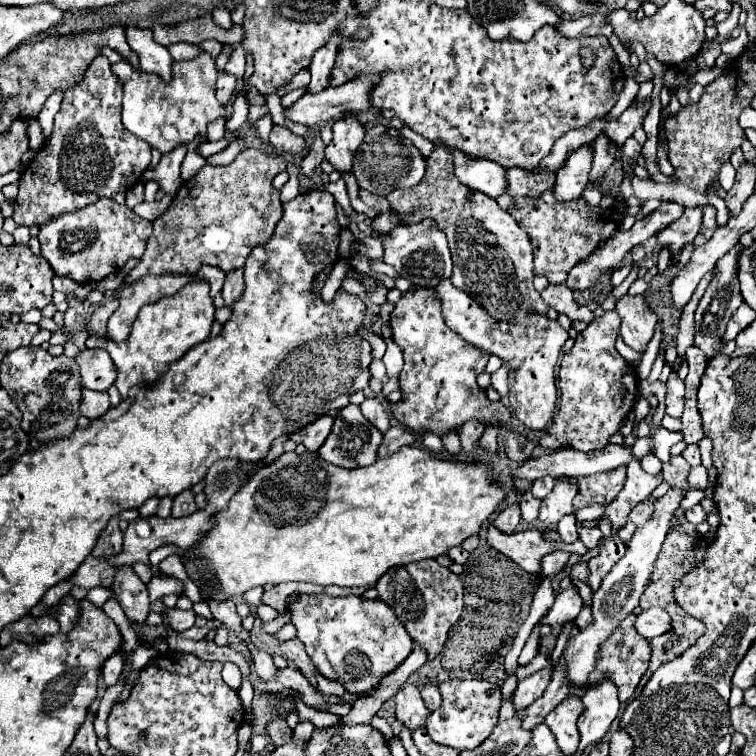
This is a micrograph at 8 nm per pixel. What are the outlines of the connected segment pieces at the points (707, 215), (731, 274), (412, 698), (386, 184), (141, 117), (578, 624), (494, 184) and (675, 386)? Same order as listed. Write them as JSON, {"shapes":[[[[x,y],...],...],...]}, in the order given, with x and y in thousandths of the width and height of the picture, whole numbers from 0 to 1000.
{"shapes":[[[[933,270],[933,272],[927,272],[927,278],[930,278],[930,294],[927,294],[927,304],[925,304],[925,310],[922,310],[919,317],[917,317],[917,325],[919,325],[919,328],[927,325],[930,320],[935,320],[935,317],[943,312],[943,307],[948,304],[946,275],[943,275],[940,270]]],[[[975,323],[975,328],[964,331],[946,352],[946,362],[922,405],[919,413],[919,458],[927,460],[933,466],[935,474],[948,471],[951,466],[956,466],[959,452],[954,450],[959,442],[959,431],[964,426],[964,421],[970,418],[970,413],[980,405],[980,386],[978,386],[978,370],[975,370],[975,347],[978,347],[978,333],[980,333],[980,323]]],[[[538,905],[536,910],[530,910],[522,921],[522,950],[538,960],[544,968],[552,966],[552,963],[560,963],[562,960],[562,952],[565,947],[570,944],[560,926],[557,926],[557,918],[554,918],[554,910],[546,907],[546,905]]],[[[496,167],[485,172],[480,190],[472,196],[464,228],[470,230],[478,251],[501,259],[515,259],[525,249],[546,249],[557,241],[557,235],[562,233],[562,209],[546,193],[544,185],[528,177],[528,172],[517,167]]],[[[263,71],[255,79],[239,79],[229,82],[229,103],[224,108],[213,106],[205,98],[184,95],[179,93],[168,79],[160,79],[155,85],[147,85],[149,98],[163,108],[165,127],[163,127],[163,167],[176,175],[184,183],[192,183],[202,196],[208,196],[213,204],[226,201],[237,190],[253,188],[261,177],[271,175],[274,164],[290,153],[298,153],[298,143],[284,130],[284,108],[287,108],[287,93],[284,79],[276,71]]],[[[771,799],[771,804],[769,804],[769,810],[766,810],[766,815],[761,817],[761,831],[753,836],[753,841],[750,841],[750,849],[753,847],[758,847],[771,831],[776,831],[779,825],[784,823],[784,812],[782,812],[782,802],[779,799]]],[[[599,196],[589,198],[599,206],[599,228],[610,238],[610,243],[634,251],[649,262],[657,262],[668,254],[668,225],[660,217],[639,209],[620,209],[618,204]]],[[[888,495],[882,503],[882,526],[880,526],[880,537],[882,537],[882,548],[890,553],[901,553],[905,542],[905,521],[906,508],[896,500],[896,495]]]]}

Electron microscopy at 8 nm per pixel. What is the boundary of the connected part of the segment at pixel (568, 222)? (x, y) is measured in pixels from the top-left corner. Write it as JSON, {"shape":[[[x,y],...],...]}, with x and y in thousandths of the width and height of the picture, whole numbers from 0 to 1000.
{"shape":[[[831,183],[821,198],[823,202],[823,224],[825,228],[824,243],[821,243],[821,265],[829,272],[827,278],[795,278],[795,275],[782,275],[776,272],[774,262],[763,262],[755,267],[739,267],[731,259],[731,249],[726,254],[718,254],[713,262],[700,262],[700,259],[684,259],[679,262],[679,272],[676,272],[676,286],[684,291],[684,296],[700,310],[702,323],[705,323],[705,360],[721,365],[729,376],[745,376],[750,370],[753,357],[774,344],[784,328],[790,328],[795,315],[806,315],[813,310],[816,296],[821,296],[821,291],[829,283],[843,283],[845,280],[845,267],[837,259],[837,249],[835,249],[835,233],[837,225],[832,213],[843,212],[848,201],[848,190],[840,183]]]}

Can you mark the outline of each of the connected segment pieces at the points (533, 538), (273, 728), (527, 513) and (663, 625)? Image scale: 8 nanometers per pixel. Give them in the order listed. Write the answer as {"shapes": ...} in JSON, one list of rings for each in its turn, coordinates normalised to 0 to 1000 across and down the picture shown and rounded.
{"shapes":[[[[647,696],[647,722],[673,735],[700,759],[716,759],[716,738],[734,728],[734,717],[721,714],[716,701],[694,701],[681,706],[665,706],[655,696]]],[[[364,950],[353,963],[353,974],[361,979],[364,987],[382,981],[382,971],[388,971],[388,966],[380,960],[380,955],[374,950]]],[[[694,651],[694,653],[689,656],[689,667],[687,667],[687,672],[689,672],[689,685],[692,685],[694,690],[705,690],[705,688],[710,688],[713,667],[716,667],[716,664],[708,661],[702,651]]],[[[858,804],[858,807],[845,810],[840,820],[840,831],[853,847],[861,847],[888,833],[888,817],[877,804]]]]}

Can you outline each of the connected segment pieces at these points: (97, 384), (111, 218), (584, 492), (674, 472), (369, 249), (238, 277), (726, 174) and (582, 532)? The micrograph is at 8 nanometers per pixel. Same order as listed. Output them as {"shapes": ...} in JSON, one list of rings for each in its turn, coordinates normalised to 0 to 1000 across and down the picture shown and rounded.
{"shapes":[[[[110,460],[99,479],[104,481],[110,511],[118,516],[142,516],[155,497],[147,471],[136,460]]],[[[134,262],[107,278],[67,288],[52,299],[54,339],[65,347],[75,365],[91,365],[99,373],[128,373],[179,339],[184,341],[202,307],[202,296],[184,288],[168,270]]],[[[813,619],[808,624],[784,627],[774,632],[753,632],[763,643],[763,656],[758,661],[758,672],[769,675],[782,667],[808,667],[819,648],[824,646],[829,632],[829,619]]],[[[890,603],[882,614],[877,614],[877,632],[888,643],[901,643],[906,640],[906,632],[911,630],[911,614],[906,611],[903,603]]],[[[485,312],[475,321],[474,336],[491,343],[505,343],[508,328],[503,317]]],[[[311,354],[308,360],[303,360],[298,365],[298,376],[295,376],[295,394],[298,394],[298,402],[306,405],[308,399],[313,399],[319,394],[319,386],[321,386],[321,354]]],[[[964,214],[951,222],[948,238],[951,238],[951,246],[954,246],[956,251],[964,251],[964,249],[970,246],[970,230],[972,230],[972,222],[970,222]]],[[[771,696],[766,698],[766,714],[782,728],[782,725],[790,725],[790,717],[795,714],[795,701],[792,698],[779,698],[779,696]]]]}

